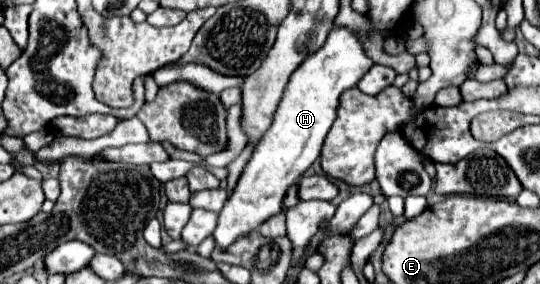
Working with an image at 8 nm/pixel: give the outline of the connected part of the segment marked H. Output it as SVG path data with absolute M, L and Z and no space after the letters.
M334 28L326 44L298 66L278 104L274 124L256 144L254 154L246 164L232 196L218 214L218 226L212 236L220 248L230 246L236 238L256 230L262 222L282 210L282 198L286 196L286 190L320 156L324 138L336 118L340 94L348 88L354 88L370 66L372 60L364 54L358 38L344 28Z

